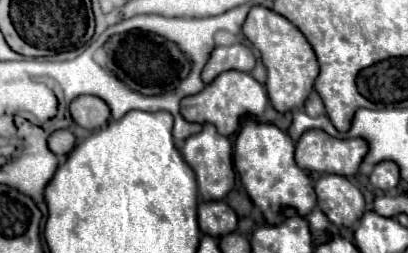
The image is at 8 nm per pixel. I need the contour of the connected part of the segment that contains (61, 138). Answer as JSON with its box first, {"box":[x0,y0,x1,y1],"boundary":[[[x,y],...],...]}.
{"box":[49,130,75,158],"boundary":[[[55,130],[49,136],[49,150],[59,158],[71,154],[73,148],[75,148],[75,136],[69,130]]]}

